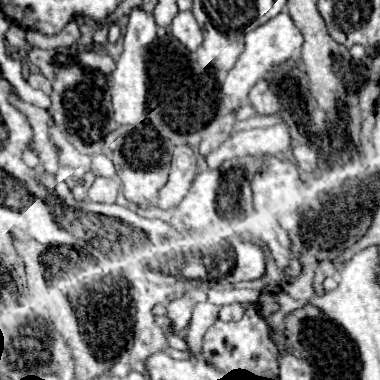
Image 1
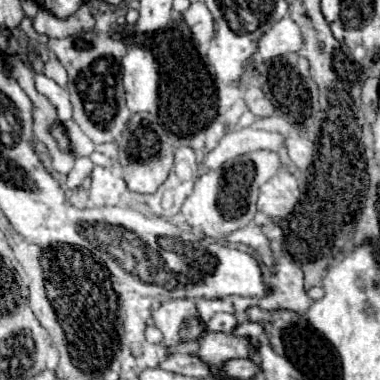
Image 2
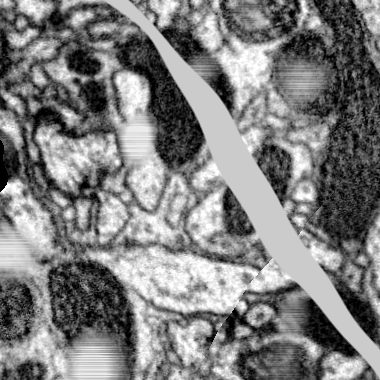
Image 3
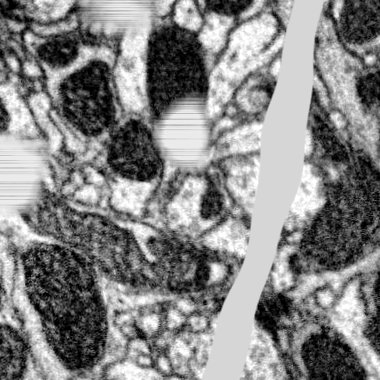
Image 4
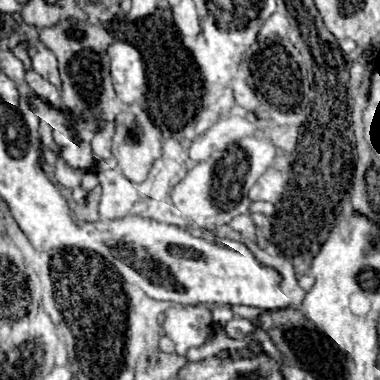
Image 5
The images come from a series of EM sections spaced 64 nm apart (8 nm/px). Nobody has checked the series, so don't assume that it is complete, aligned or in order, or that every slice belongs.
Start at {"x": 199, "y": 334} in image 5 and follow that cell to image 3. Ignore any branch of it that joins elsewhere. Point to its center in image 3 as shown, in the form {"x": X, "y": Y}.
{"x": 196, "y": 343}

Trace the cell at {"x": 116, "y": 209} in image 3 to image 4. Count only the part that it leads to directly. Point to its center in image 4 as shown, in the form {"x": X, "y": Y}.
{"x": 87, "y": 194}

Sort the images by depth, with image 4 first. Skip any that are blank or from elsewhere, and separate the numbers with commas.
4, 1, 2, 5, 3

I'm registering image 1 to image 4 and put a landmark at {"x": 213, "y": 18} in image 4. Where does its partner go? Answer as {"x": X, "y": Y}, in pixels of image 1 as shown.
{"x": 215, "y": 31}

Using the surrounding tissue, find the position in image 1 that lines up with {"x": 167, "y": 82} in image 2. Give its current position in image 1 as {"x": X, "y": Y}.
{"x": 153, "y": 93}

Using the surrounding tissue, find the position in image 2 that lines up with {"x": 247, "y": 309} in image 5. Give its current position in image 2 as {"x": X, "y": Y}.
{"x": 237, "y": 302}

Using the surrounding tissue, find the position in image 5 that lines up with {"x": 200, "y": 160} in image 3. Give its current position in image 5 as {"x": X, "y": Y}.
{"x": 191, "y": 131}

